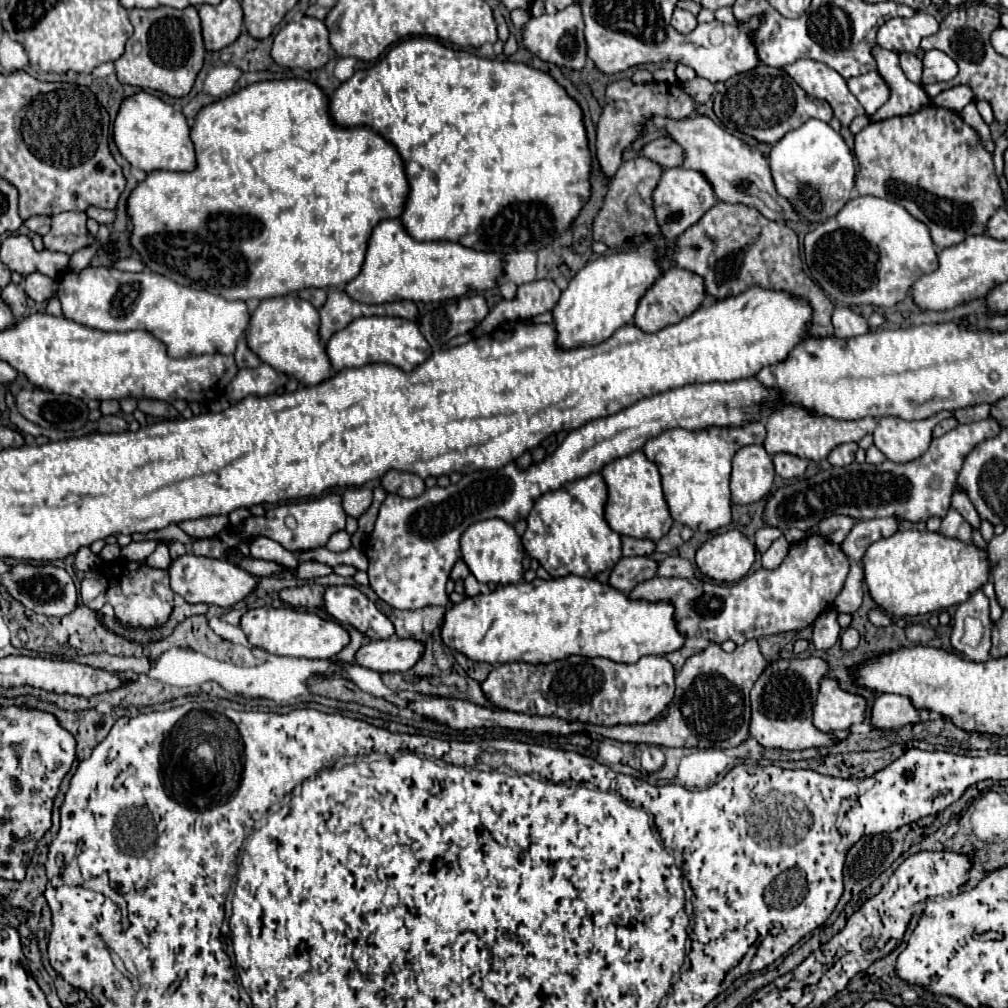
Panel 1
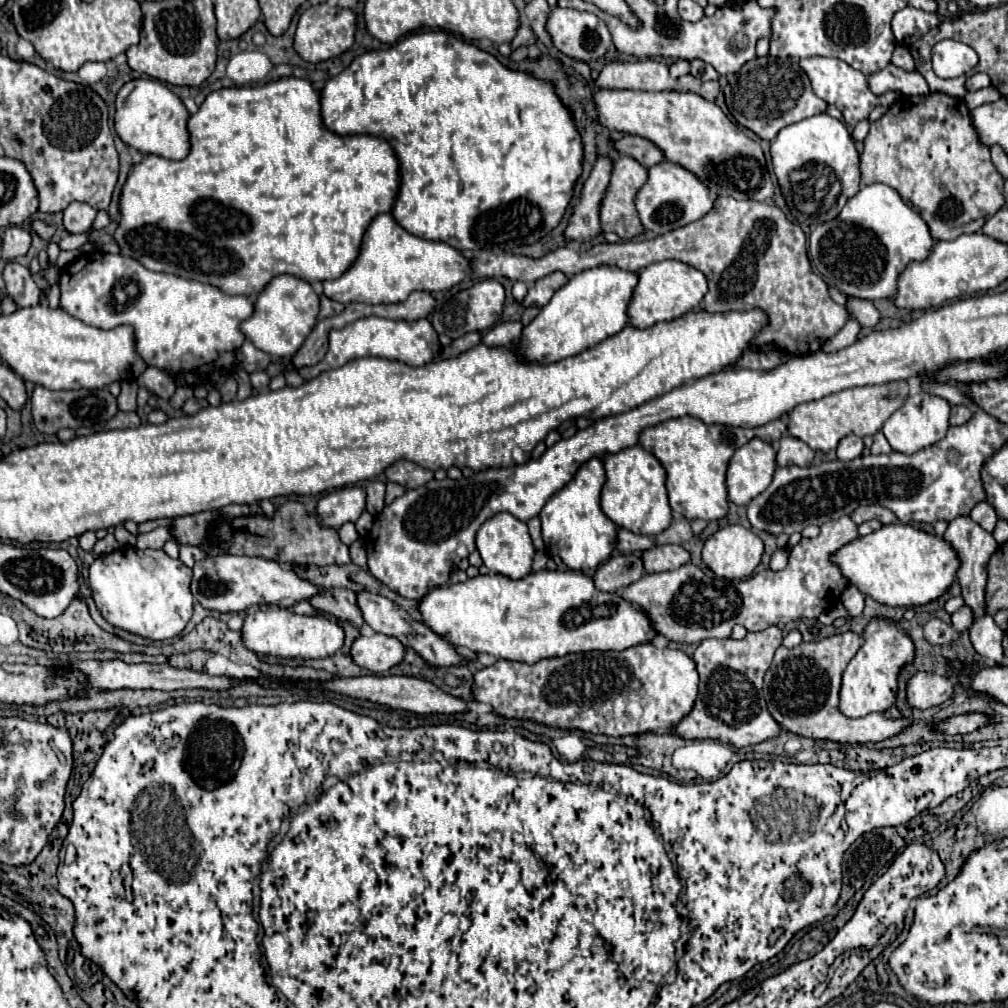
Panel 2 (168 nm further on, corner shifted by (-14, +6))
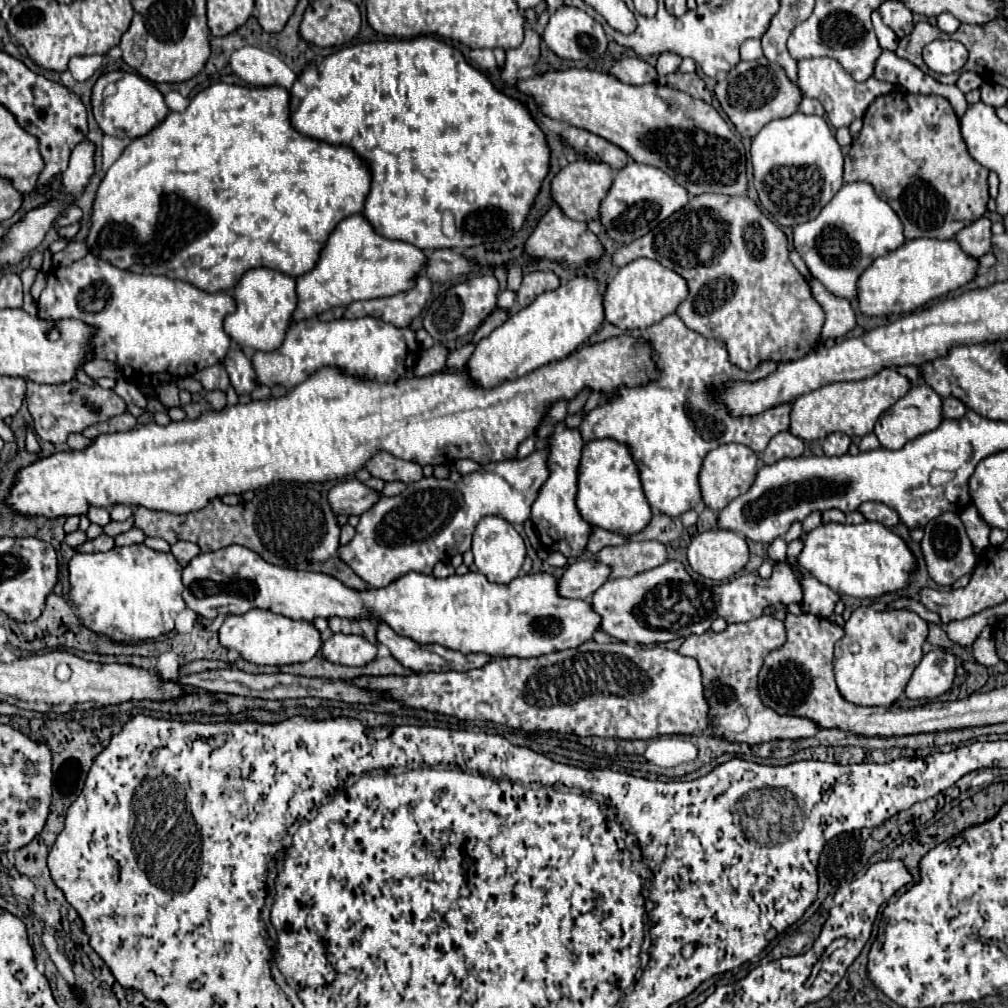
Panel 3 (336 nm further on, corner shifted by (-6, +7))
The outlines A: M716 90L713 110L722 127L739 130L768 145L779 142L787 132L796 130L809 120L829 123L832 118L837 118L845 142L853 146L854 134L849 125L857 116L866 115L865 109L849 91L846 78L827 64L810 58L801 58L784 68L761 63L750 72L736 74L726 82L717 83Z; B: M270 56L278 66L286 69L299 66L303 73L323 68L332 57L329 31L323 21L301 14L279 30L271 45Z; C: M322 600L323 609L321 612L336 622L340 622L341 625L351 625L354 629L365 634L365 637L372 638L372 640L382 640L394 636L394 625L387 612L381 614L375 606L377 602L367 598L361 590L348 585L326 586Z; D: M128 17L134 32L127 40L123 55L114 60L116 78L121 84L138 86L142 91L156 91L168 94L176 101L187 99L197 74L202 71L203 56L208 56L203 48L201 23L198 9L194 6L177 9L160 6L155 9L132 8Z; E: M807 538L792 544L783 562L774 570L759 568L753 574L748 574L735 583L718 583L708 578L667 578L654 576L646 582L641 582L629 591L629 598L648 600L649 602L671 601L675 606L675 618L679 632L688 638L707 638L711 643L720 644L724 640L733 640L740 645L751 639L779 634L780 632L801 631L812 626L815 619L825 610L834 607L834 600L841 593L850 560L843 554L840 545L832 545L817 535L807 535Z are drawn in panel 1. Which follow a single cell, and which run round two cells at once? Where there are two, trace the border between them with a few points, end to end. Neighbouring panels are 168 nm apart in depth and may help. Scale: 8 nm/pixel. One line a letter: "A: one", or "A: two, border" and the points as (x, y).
A: two, border (784, 68), (784, 71), (808, 95), (825, 101), (830, 106), (834, 117)
B: one
C: one
D: one
E: one

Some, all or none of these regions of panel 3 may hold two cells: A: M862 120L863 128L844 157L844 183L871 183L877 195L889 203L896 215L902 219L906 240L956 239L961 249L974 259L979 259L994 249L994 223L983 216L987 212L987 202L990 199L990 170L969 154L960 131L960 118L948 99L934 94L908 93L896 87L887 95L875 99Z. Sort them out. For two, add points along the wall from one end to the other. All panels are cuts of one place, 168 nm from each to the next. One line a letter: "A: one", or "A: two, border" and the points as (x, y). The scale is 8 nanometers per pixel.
A: two, border (983, 216), (967, 224), (954, 238)

